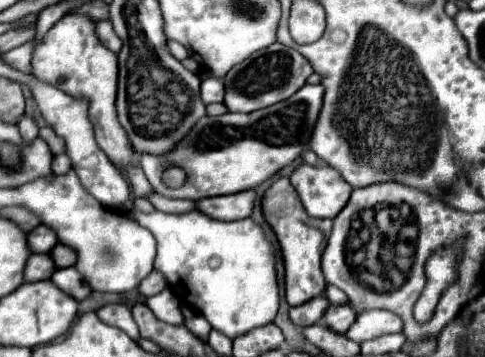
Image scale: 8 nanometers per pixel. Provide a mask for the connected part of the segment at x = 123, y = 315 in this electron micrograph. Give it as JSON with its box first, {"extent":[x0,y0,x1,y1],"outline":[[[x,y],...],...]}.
{"extent":[96,305,140,341],"outline":[[[104,305],[96,311],[96,315],[106,323],[106,325],[112,325],[112,327],[118,327],[122,331],[126,331],[134,341],[140,339],[138,335],[138,325],[134,323],[132,319],[132,311],[128,305]]]}

